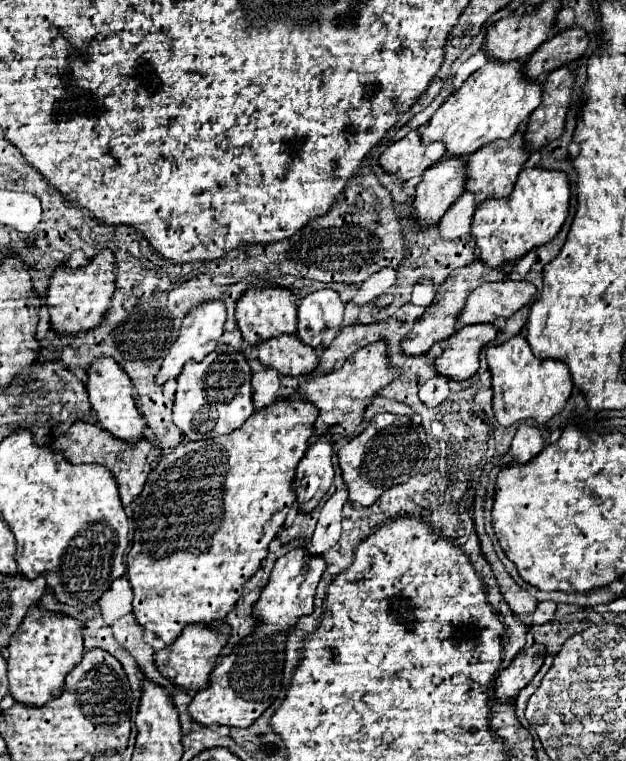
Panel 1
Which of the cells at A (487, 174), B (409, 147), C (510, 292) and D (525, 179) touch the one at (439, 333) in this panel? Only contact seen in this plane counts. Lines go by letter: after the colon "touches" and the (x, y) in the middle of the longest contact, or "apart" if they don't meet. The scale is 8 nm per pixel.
A: apart
B: apart
C: touches (474, 290)
D: touches (495, 265)

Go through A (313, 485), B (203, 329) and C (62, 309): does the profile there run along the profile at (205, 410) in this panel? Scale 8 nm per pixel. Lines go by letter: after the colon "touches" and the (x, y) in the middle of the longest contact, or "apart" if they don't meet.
A: apart
B: touches (197, 360)
C: apart

